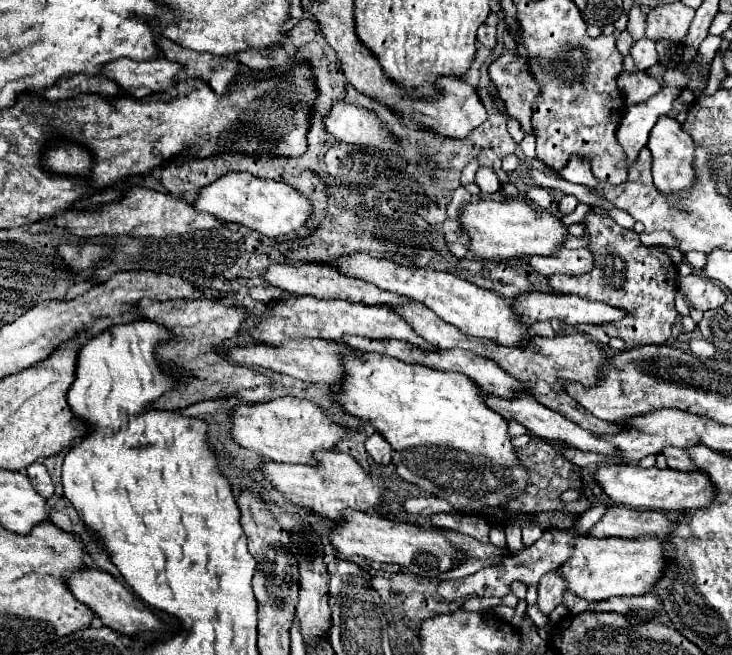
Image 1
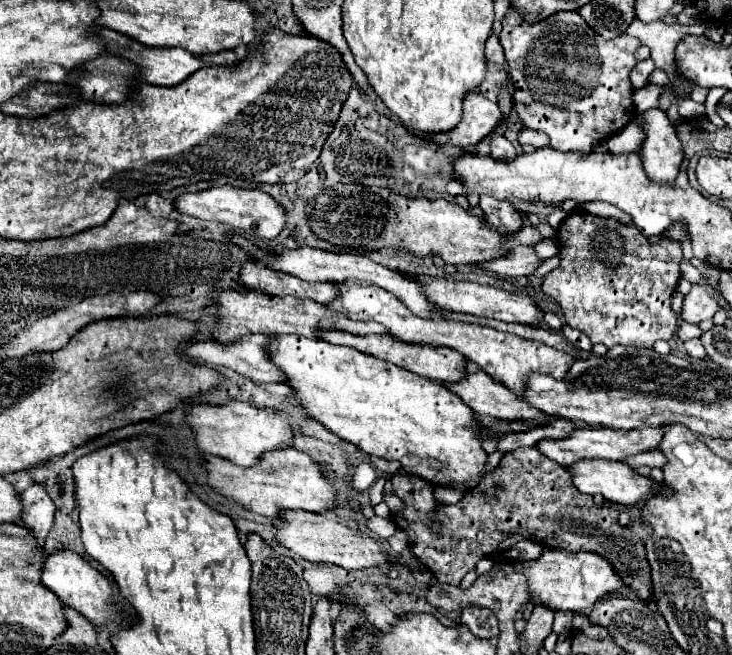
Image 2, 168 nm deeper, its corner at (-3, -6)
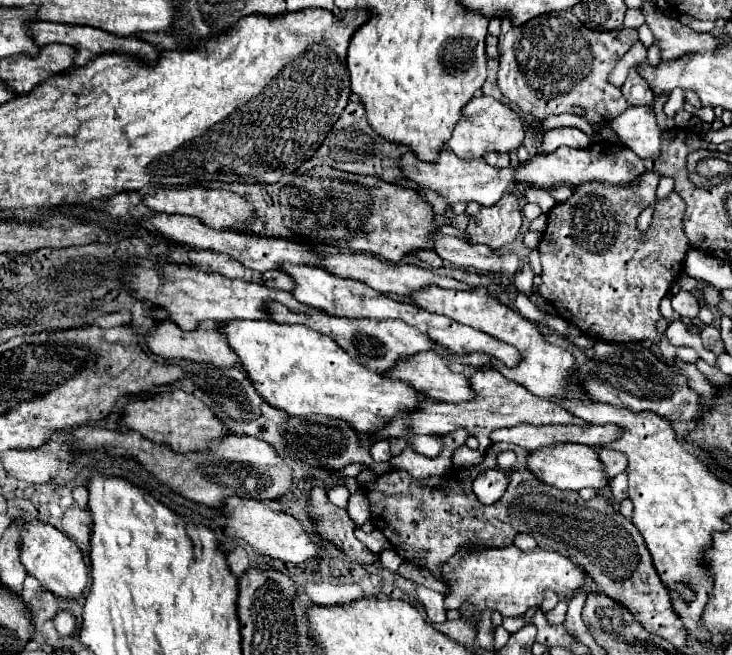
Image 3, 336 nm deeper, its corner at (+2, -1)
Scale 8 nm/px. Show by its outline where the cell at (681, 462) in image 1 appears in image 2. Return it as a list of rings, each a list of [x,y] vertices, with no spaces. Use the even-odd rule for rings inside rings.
[[[655,449],[655,451],[643,451],[639,455],[631,455],[631,459],[625,459],[625,463],[631,467],[631,469],[637,469],[641,465],[647,465],[647,467],[663,467],[665,465],[665,457]]]

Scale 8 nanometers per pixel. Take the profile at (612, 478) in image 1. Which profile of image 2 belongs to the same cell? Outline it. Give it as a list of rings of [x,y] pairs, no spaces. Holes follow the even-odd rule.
[[[579,459],[575,463],[571,463],[571,467],[567,467],[571,471],[573,477],[573,485],[575,489],[579,489],[579,493],[587,493],[587,495],[603,495],[607,501],[611,503],[619,503],[625,507],[635,505],[639,499],[645,499],[647,493],[651,493],[653,487],[653,495],[665,495],[667,491],[663,491],[663,485],[655,485],[649,477],[641,477],[637,475],[629,465],[625,463],[615,463],[615,461],[605,461],[605,459]]]

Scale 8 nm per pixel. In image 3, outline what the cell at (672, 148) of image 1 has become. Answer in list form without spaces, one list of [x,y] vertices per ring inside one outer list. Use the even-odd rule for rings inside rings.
[[[630,106],[614,122],[610,122],[624,146],[640,158],[660,158],[660,128],[652,106]]]

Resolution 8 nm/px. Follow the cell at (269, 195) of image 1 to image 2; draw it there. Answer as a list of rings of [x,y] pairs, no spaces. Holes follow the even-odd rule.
[[[231,185],[211,187],[205,191],[197,191],[197,193],[183,193],[173,201],[173,207],[183,215],[219,221],[241,233],[247,233],[247,235],[259,237],[259,239],[275,239],[287,221],[283,207],[271,195],[267,195],[263,191],[239,189],[239,187],[231,187]]]

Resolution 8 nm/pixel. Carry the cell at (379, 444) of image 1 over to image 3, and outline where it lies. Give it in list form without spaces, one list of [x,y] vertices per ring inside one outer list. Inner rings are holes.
[[[380,440],[378,444],[374,444],[374,446],[370,448],[370,454],[372,454],[374,462],[388,462],[388,460],[392,458],[392,454],[390,454],[390,450],[388,450],[388,442],[384,442],[384,440]]]

